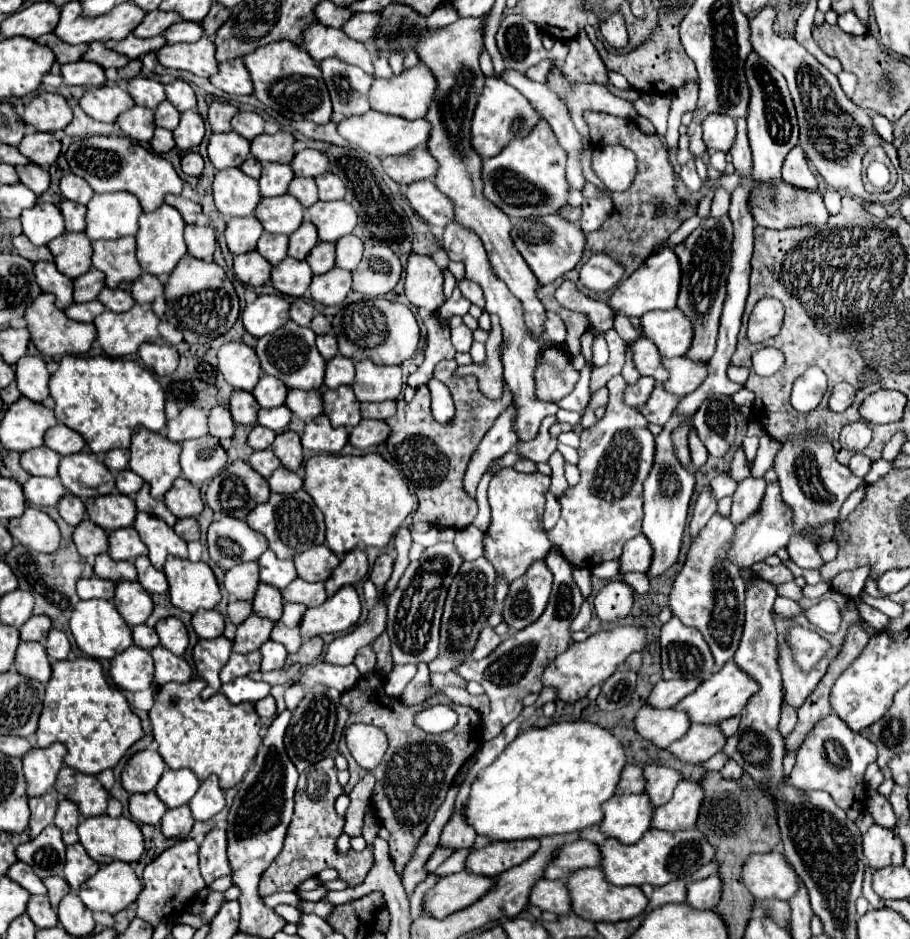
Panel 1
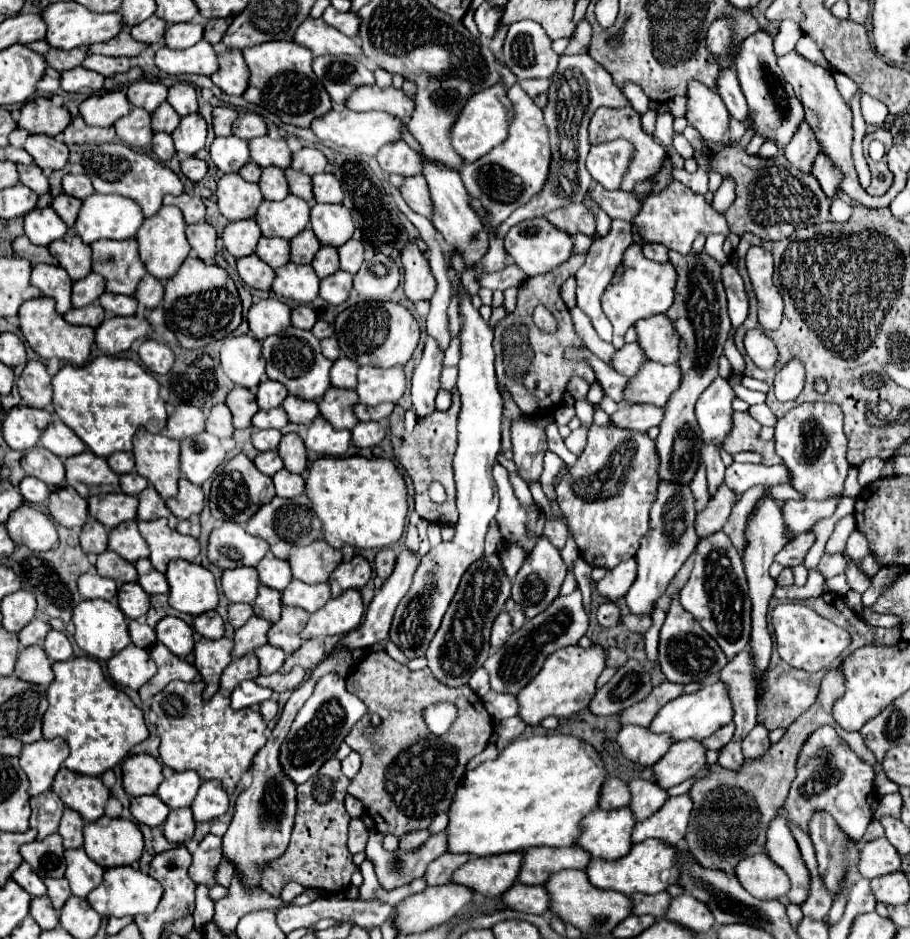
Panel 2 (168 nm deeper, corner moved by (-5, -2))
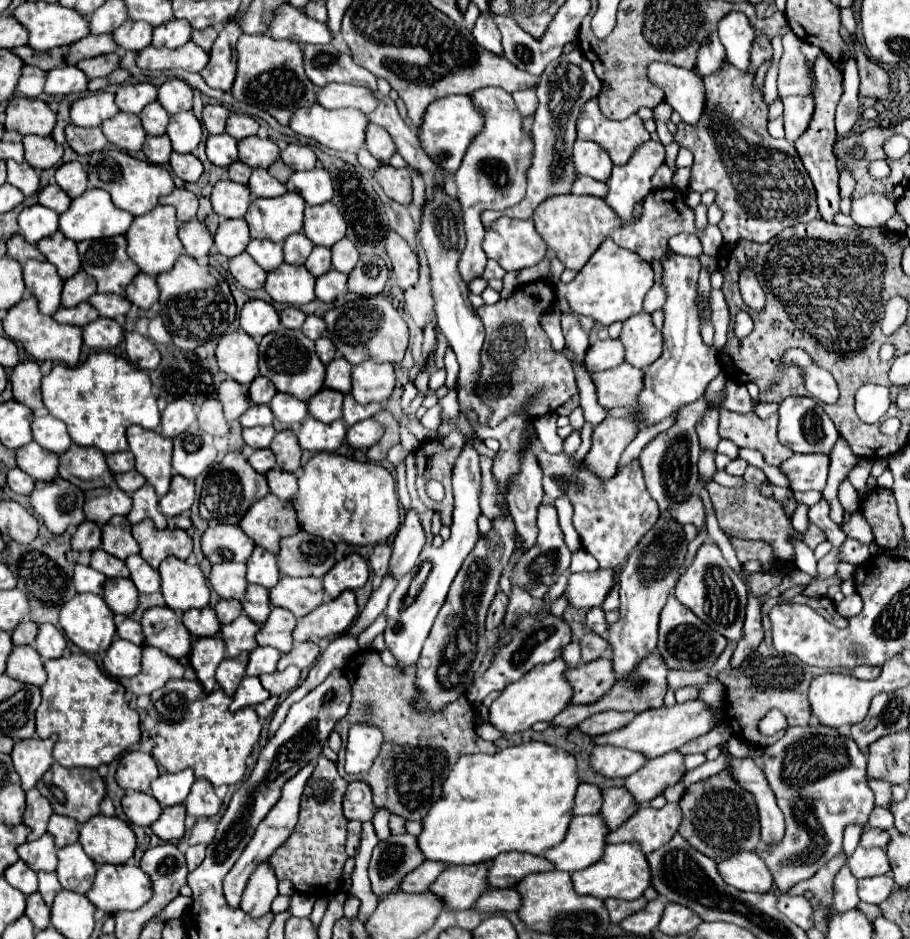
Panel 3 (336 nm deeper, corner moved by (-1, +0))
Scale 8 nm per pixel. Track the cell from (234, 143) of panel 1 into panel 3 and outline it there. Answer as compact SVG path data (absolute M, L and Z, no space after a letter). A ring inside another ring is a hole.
M226 132L218 136L208 136L206 156L212 164L226 168L238 160L238 142Z

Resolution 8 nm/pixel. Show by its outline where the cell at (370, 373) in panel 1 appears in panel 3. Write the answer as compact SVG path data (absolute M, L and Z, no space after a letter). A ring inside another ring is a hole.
M362 362L352 370L352 396L358 404L386 402L396 384L392 364Z

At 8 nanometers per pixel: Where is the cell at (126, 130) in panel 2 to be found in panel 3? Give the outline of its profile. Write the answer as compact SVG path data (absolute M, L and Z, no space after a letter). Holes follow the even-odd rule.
M118 112L114 118L102 122L102 132L108 138L108 142L112 142L114 146L118 146L120 150L126 152L138 152L144 146L146 140L146 132L140 124L140 118L128 112Z

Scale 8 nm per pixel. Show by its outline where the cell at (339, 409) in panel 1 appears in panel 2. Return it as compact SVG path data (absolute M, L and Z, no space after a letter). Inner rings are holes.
M330 388L318 402L320 416L324 416L334 430L352 430L358 424L354 406L358 404L356 390Z

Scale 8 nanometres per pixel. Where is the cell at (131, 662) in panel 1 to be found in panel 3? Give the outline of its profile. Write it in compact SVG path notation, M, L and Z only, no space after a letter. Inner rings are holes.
M116 638L104 656L104 670L108 672L108 676L116 680L138 676L142 672L140 656L142 656L140 646Z

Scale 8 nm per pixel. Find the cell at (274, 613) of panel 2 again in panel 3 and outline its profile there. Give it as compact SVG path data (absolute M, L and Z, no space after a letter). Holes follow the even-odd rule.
M250 584L246 590L242 606L244 606L244 612L250 620L254 620L256 624L264 624L270 616L270 610L272 610L268 590L258 586L258 584Z

